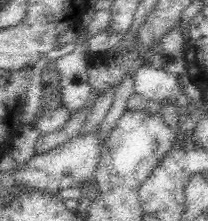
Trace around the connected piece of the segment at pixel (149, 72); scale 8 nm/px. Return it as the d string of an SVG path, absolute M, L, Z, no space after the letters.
M141 64L130 78L134 80L135 92L141 97L159 103L161 100L171 100L177 104L177 111L184 110L188 101L191 100L180 89L177 75L169 72L166 68Z

